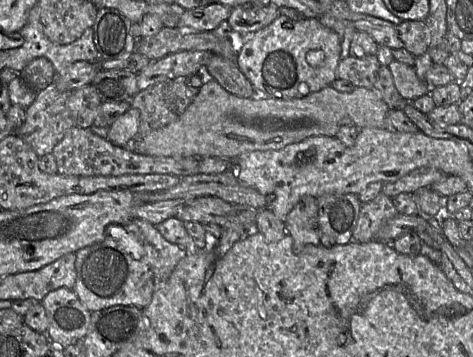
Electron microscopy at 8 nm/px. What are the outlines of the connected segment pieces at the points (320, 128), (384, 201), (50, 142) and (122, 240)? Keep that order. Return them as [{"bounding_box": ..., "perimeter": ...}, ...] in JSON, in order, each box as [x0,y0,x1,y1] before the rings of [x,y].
[{"bounding_box":[125,78,389,161],"perimeter":[[[208,78],[199,88],[185,112],[174,122],[152,130],[144,137],[137,135],[125,146],[132,152],[165,157],[211,156],[234,161],[243,153],[251,151],[280,150],[308,137],[335,137],[343,120],[350,119],[359,129],[365,127],[385,128],[385,118],[389,111],[376,89],[355,87],[349,93],[336,91],[328,86],[303,98],[283,100],[273,97],[242,98],[226,91],[216,80]]]},{"bounding_box":[352,192,397,243],"perimeter":[[[380,192],[373,200],[361,205],[352,240],[359,243],[375,240],[382,225],[397,214],[392,198]]]},{"bounding_box":[13,82,75,157],"perimeter":[[[52,82],[38,92],[25,110],[23,124],[13,133],[23,139],[38,157],[52,153],[54,147],[75,123],[67,108],[72,91],[60,91]]]},{"bounding_box":[73,219,187,312],"perimeter":[[[133,219],[125,225],[108,225],[102,242],[74,254],[76,283],[73,291],[87,310],[96,312],[113,306],[146,308],[155,291],[187,256],[187,251],[168,242],[151,223]]]}]

